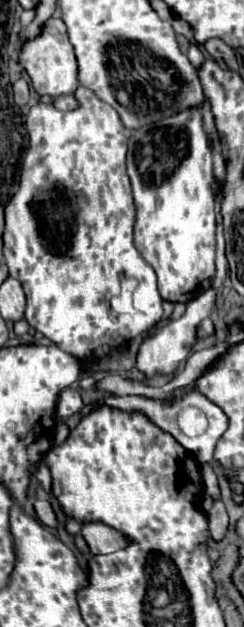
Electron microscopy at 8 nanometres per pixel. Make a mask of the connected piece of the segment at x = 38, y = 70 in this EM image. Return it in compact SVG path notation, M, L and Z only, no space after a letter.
M49 19L45 23L43 33L37 39L23 45L23 51L19 53L19 61L25 67L25 71L31 75L33 87L39 95L49 95L53 99L61 95L75 95L79 87L79 75L77 75L79 67L61 19Z

